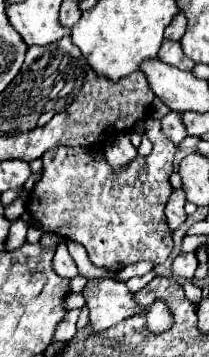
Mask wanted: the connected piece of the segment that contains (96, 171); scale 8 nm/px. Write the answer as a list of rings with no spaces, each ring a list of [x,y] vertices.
[[[156,118],[146,120],[146,136],[154,142],[152,152],[146,158],[138,154],[124,168],[112,168],[102,146],[56,146],[44,152],[42,178],[26,202],[32,222],[44,232],[80,242],[88,250],[90,262],[110,272],[142,260],[162,264],[172,252],[164,206],[172,192],[168,178],[176,146],[162,134]]]

